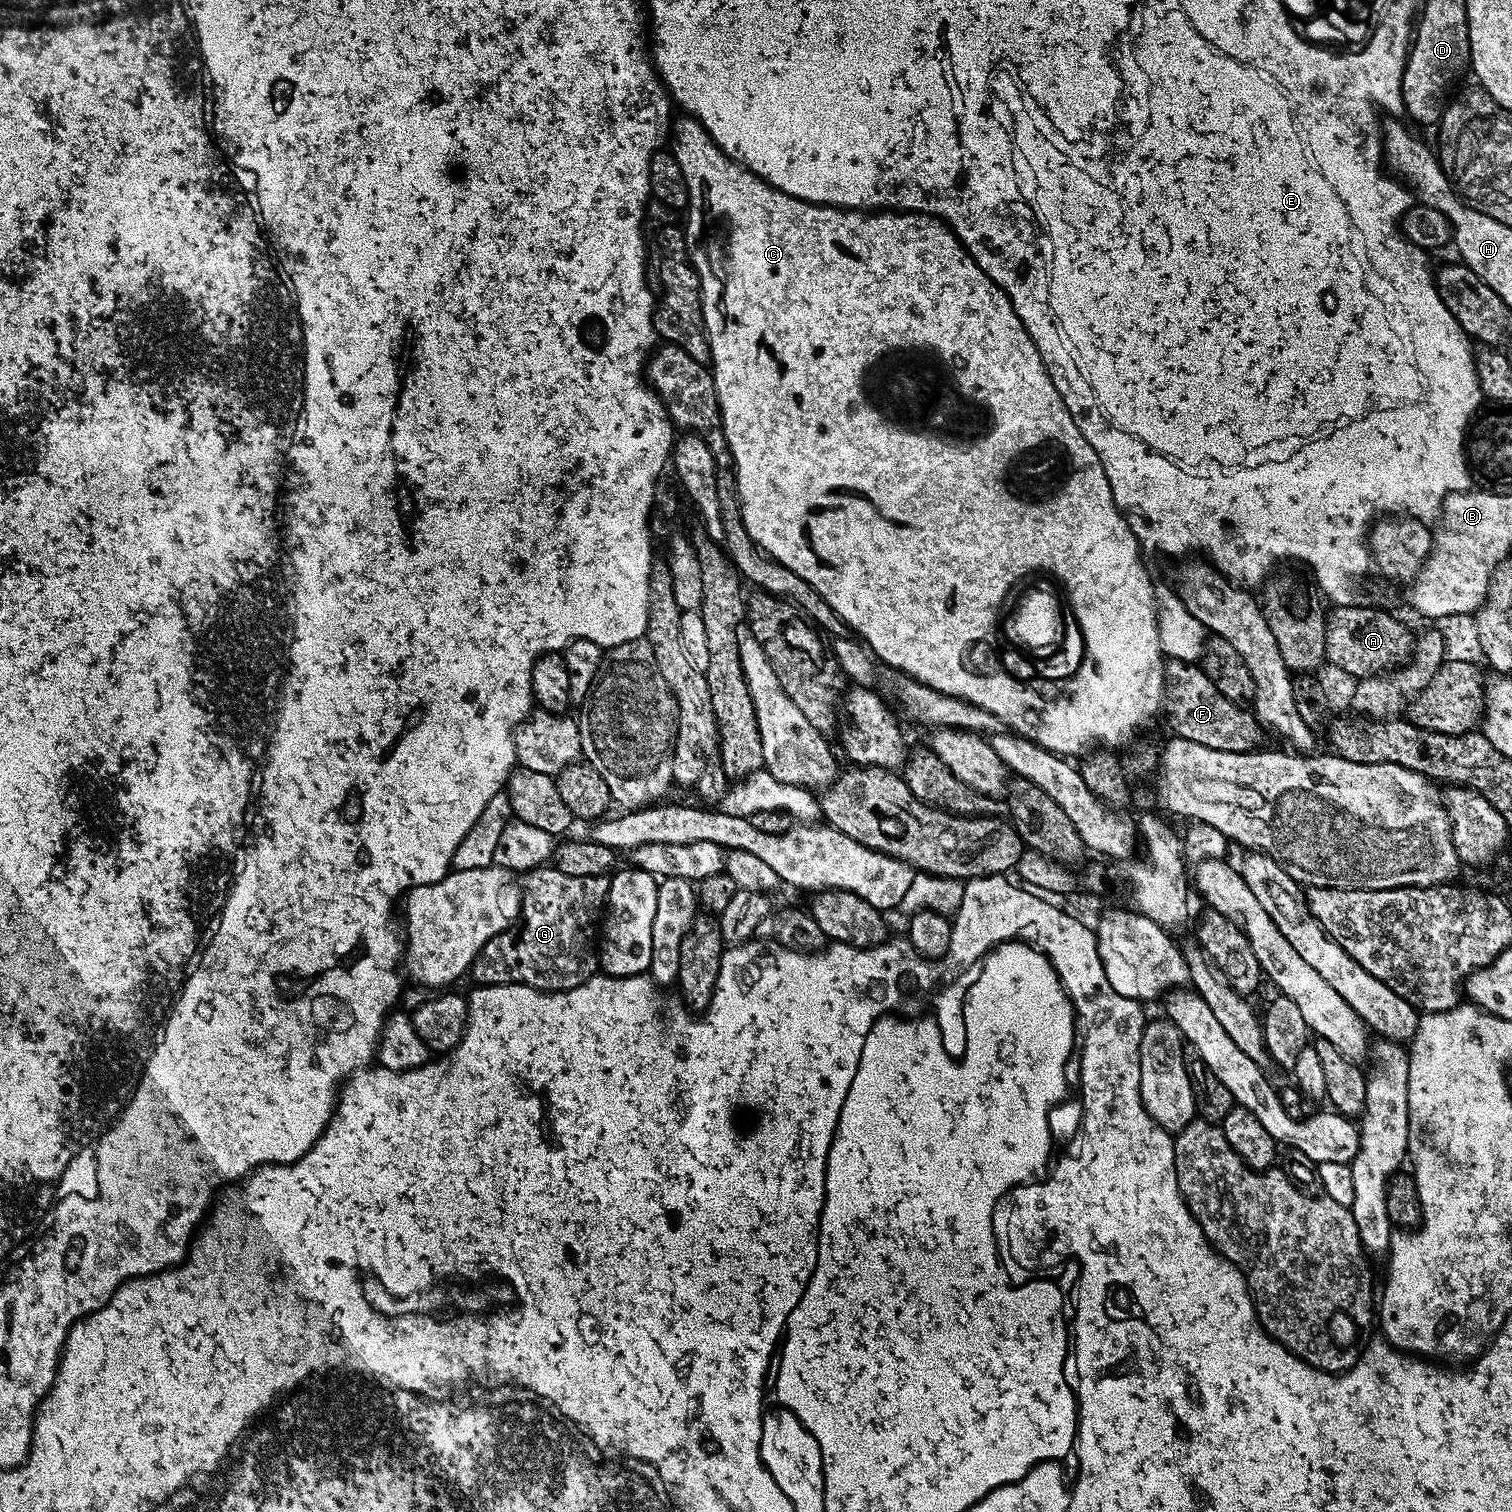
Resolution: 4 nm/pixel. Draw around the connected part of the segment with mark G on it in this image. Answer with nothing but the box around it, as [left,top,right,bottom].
[470,866,608,992]

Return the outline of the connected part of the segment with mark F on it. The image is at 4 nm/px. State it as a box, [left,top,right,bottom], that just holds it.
[1164,659,1262,752]

